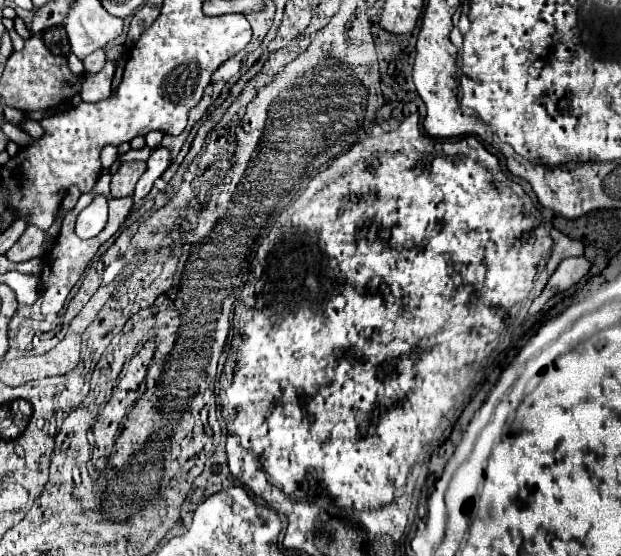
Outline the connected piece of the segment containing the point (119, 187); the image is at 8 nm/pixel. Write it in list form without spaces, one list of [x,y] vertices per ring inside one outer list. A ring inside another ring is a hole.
[[[144,161],[122,163],[120,169],[112,175],[112,183],[110,183],[112,197],[128,197],[134,191],[136,181],[144,173],[144,169],[146,169],[146,163]]]

